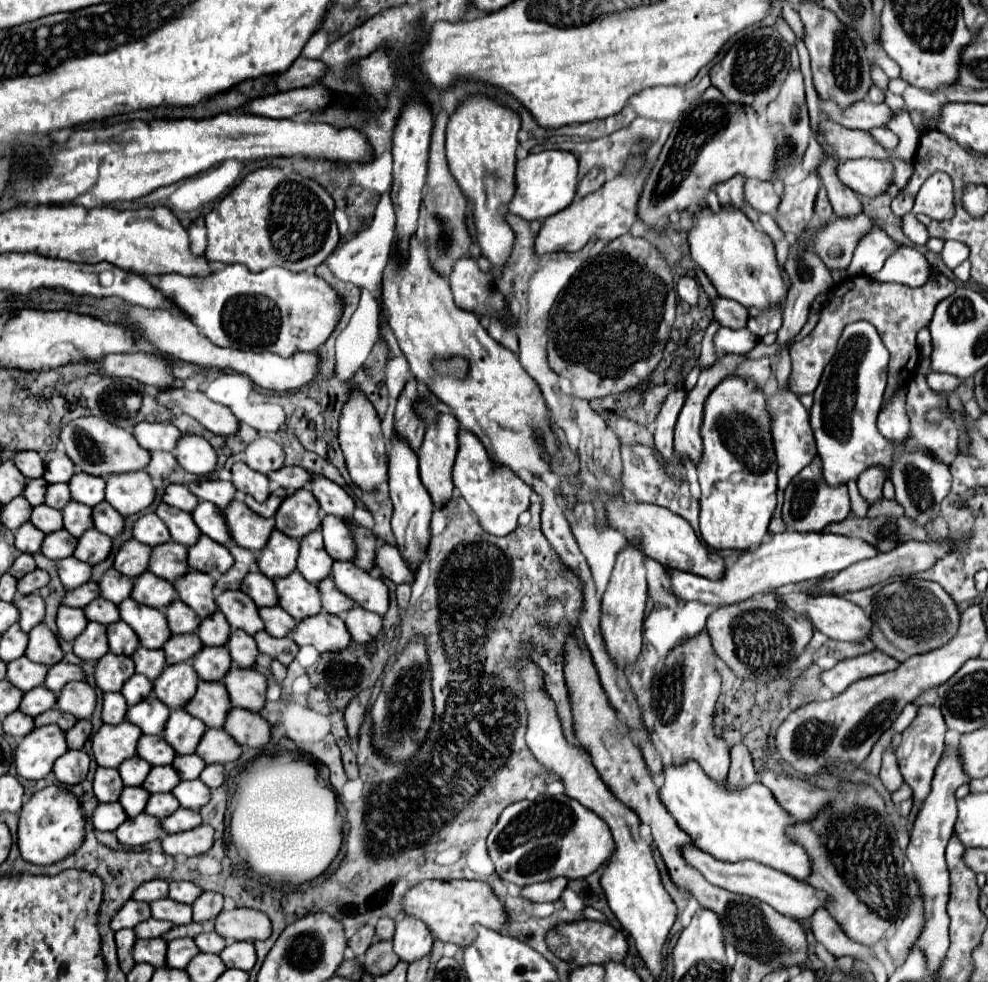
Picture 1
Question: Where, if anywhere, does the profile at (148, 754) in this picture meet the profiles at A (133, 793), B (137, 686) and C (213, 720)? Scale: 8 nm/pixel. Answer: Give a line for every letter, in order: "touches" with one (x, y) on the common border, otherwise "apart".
A: apart
B: apart
C: apart

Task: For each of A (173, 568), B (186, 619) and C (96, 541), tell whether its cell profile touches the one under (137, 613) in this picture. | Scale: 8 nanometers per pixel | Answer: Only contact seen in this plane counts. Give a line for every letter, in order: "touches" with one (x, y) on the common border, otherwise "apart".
A: apart
B: touches (167, 621)
C: apart

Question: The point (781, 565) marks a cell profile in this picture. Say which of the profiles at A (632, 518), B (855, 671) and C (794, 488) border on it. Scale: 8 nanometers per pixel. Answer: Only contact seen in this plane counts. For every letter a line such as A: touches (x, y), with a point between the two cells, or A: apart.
A: touches (700, 575)
B: apart
C: touches (803, 531)

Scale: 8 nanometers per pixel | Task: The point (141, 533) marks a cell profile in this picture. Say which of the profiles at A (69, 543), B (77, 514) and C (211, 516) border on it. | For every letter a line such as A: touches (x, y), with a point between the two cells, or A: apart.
A: apart
B: apart
C: apart

